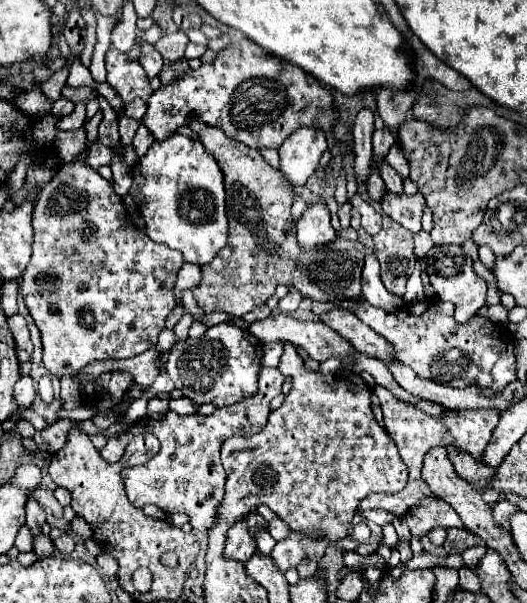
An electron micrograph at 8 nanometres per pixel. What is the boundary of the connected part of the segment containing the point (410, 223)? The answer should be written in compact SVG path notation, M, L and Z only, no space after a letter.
M387 193L383 197L381 209L389 217L393 217L397 223L401 223L405 229L417 233L417 231L421 231L423 205L425 205L423 195L391 195L391 193Z

